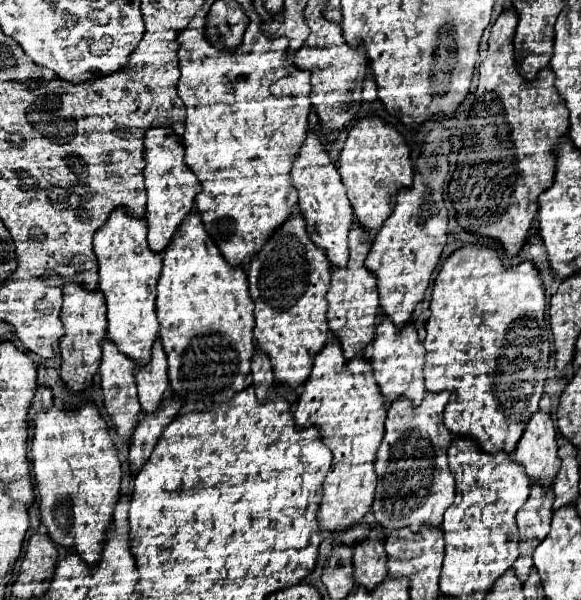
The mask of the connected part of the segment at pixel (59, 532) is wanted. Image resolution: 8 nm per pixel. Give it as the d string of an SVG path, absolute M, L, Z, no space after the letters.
M86 404L76 412L66 412L54 406L52 410L38 412L32 438L32 466L40 494L40 518L48 530L50 540L54 540L56 546L66 548L68 552L78 554L86 564L98 564L104 550L106 532L114 520L114 506L120 498L122 478L118 452L110 440L106 422L98 414L98 408L94 404Z

